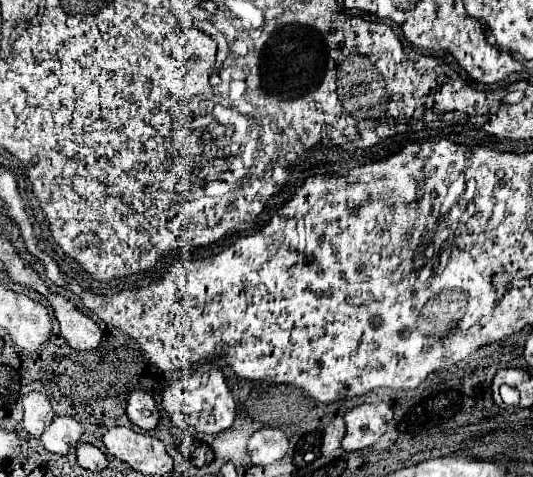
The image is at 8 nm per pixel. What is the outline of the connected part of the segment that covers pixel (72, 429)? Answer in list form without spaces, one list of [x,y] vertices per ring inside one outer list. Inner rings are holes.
[[[54,417],[54,423],[46,425],[40,441],[42,445],[58,455],[66,455],[72,445],[80,441],[84,429],[70,417]]]

